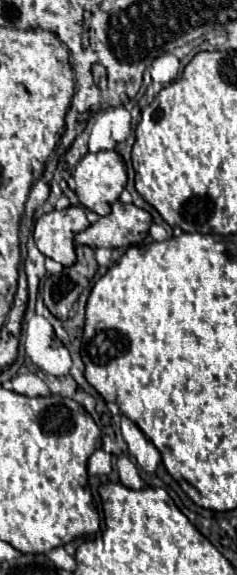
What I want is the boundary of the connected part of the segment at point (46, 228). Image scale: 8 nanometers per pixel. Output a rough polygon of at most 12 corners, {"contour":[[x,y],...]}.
{"contour":[[68,206],[34,224],[38,250],[62,266],[76,260],[86,210]]}

